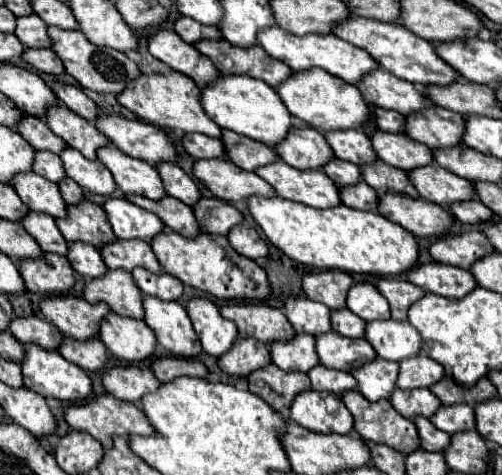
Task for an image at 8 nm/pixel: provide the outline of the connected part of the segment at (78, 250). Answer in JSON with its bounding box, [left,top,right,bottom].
[68,241,108,277]

